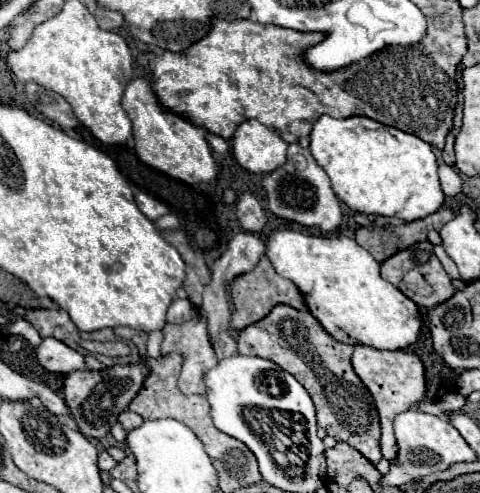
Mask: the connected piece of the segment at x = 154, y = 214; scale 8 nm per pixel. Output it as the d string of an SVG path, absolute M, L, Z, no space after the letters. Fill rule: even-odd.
M136 193L136 205L150 221L156 221L158 217L168 213L168 207L164 203L160 203L158 199L154 199L154 197L146 195L146 193Z

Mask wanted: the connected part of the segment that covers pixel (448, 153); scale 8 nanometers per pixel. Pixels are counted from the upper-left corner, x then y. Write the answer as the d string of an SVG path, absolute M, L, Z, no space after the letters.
M454 129L446 135L446 145L442 149L442 155L448 165L454 165Z

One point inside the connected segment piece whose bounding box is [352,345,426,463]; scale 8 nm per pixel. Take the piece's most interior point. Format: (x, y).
(396, 380)

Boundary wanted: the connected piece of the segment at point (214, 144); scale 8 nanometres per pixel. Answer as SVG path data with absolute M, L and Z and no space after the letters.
M208 133L208 135L206 135L206 139L210 141L210 147L214 149L214 152L219 154L229 152L230 144L226 139L222 139L222 137L218 137L218 135L212 135L212 133Z

